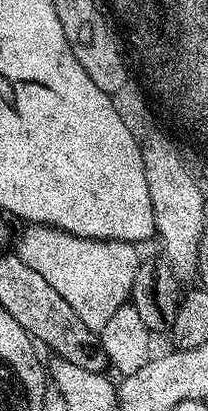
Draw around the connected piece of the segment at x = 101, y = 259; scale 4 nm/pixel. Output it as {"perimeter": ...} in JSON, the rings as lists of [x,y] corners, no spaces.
{"perimeter":[[[35,228],[31,235],[17,249],[19,258],[25,265],[53,286],[58,293],[93,331],[105,328],[109,318],[113,316],[131,297],[135,273],[139,271],[141,258],[135,255],[136,247],[129,242],[106,242],[100,238],[82,238],[70,234],[68,230],[58,228]]]}

